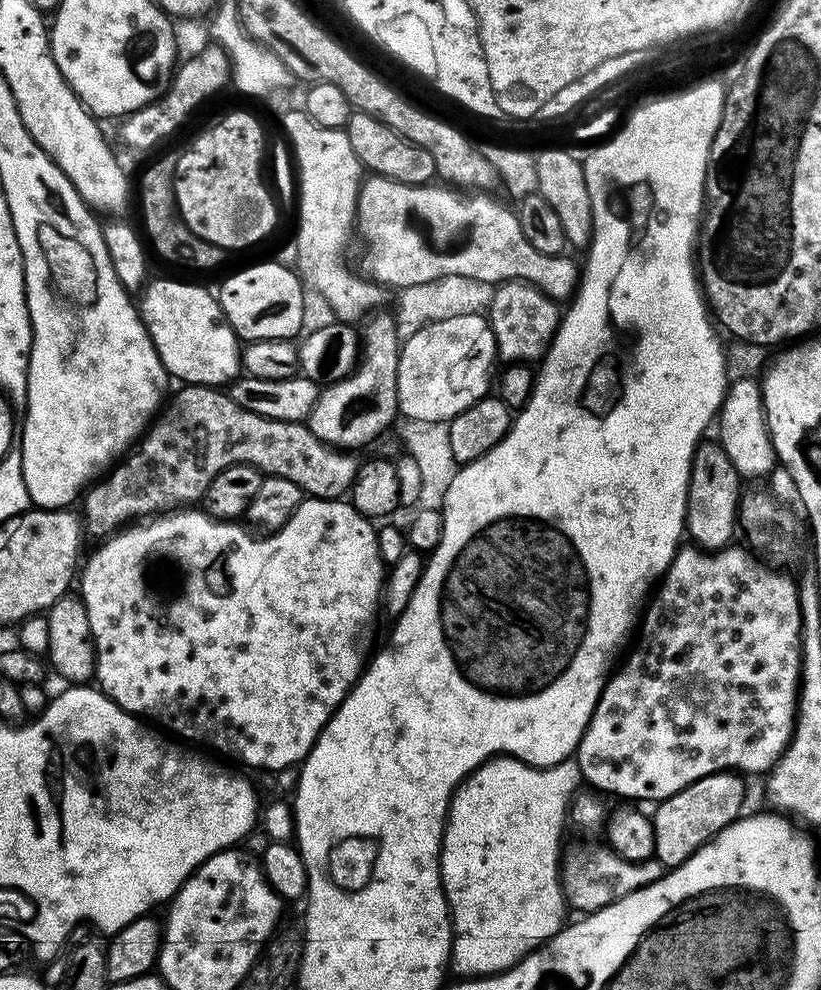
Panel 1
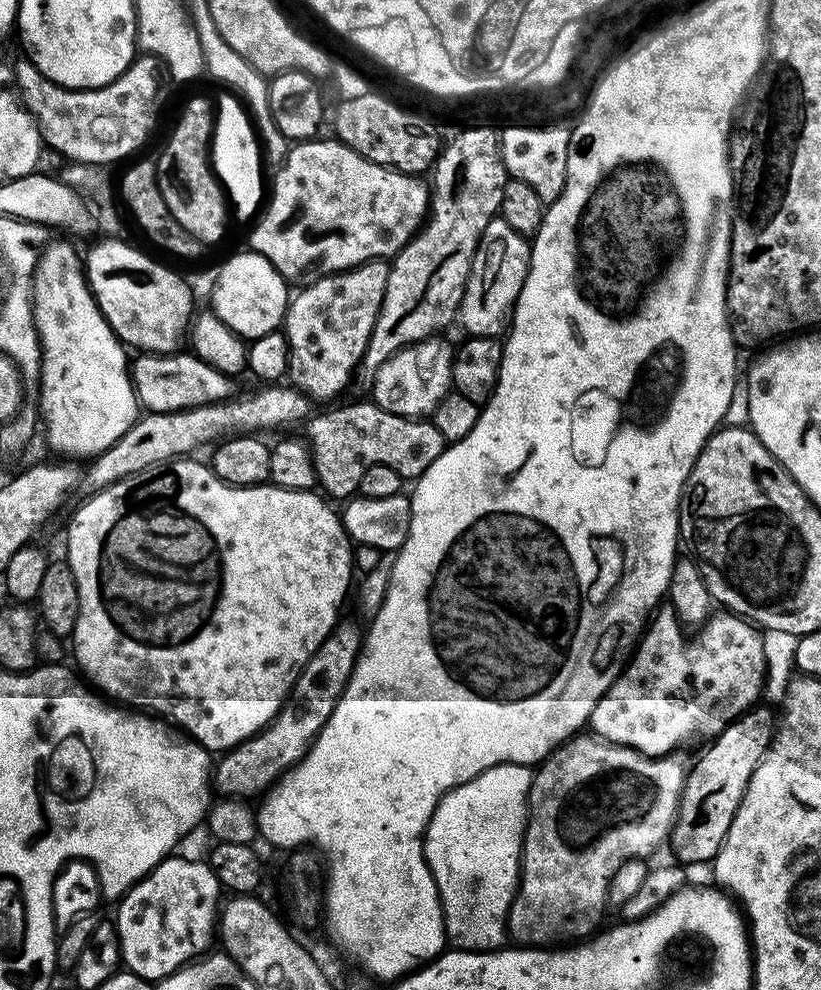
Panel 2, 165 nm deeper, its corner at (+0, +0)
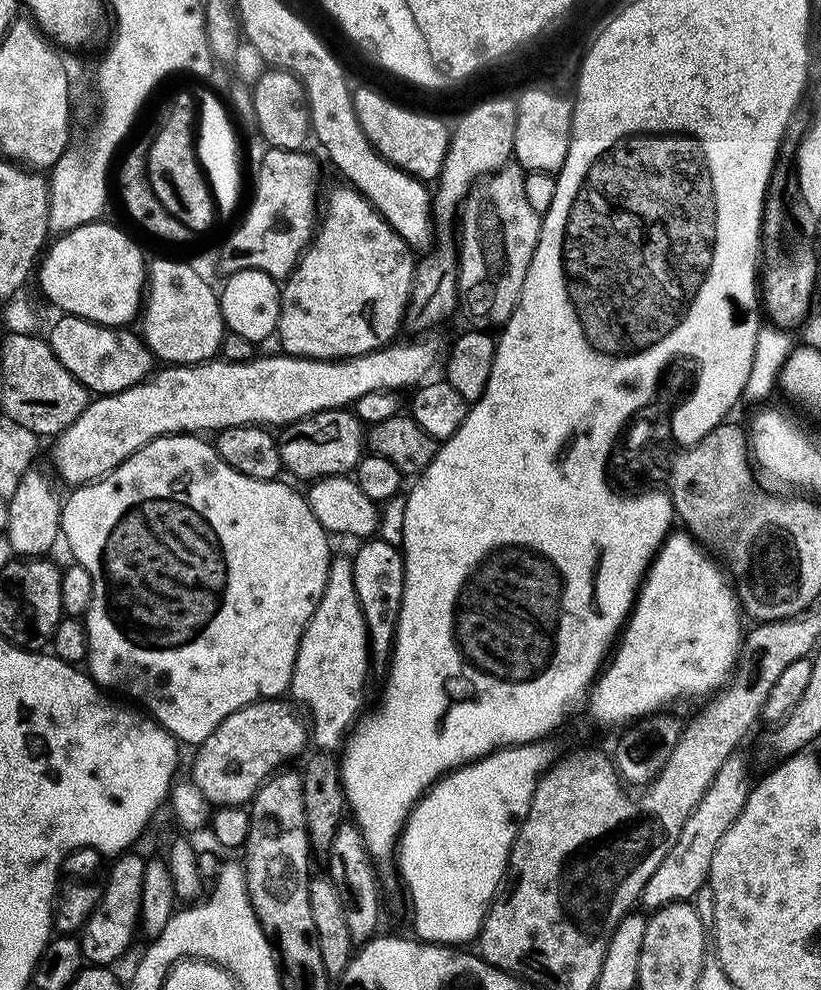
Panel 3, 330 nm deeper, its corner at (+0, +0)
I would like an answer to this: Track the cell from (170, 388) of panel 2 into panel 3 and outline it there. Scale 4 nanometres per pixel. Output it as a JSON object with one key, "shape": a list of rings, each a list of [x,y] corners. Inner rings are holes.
{"shape":[[[64,314],[59,318],[61,320],[46,333],[46,339],[58,362],[62,362],[89,393],[109,396],[140,384],[152,375],[154,357],[135,331],[96,324],[78,316]]]}

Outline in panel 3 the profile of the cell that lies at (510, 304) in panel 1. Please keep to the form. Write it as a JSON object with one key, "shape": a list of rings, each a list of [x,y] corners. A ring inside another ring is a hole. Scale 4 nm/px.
{"shape":[[[509,162],[500,171],[473,183],[458,208],[458,308],[468,315],[472,323],[469,325],[480,330],[499,329],[514,314],[538,246],[542,216],[531,208],[526,198],[525,175],[519,164]]]}

